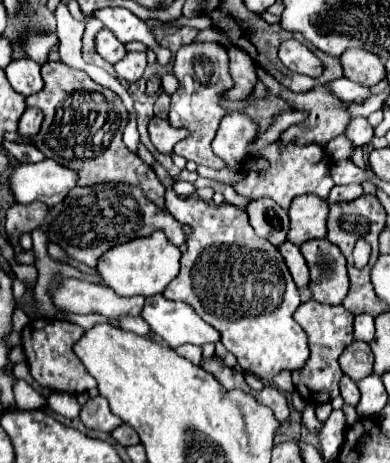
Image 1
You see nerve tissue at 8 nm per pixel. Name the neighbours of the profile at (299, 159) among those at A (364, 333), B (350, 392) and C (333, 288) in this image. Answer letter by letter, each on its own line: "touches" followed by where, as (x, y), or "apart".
A: apart
B: apart
C: apart

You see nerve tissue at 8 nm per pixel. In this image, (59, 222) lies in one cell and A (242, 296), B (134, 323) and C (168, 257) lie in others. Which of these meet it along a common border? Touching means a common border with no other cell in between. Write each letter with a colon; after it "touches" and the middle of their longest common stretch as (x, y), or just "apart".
A: touches (173, 216)
B: apart
C: touches (125, 241)

